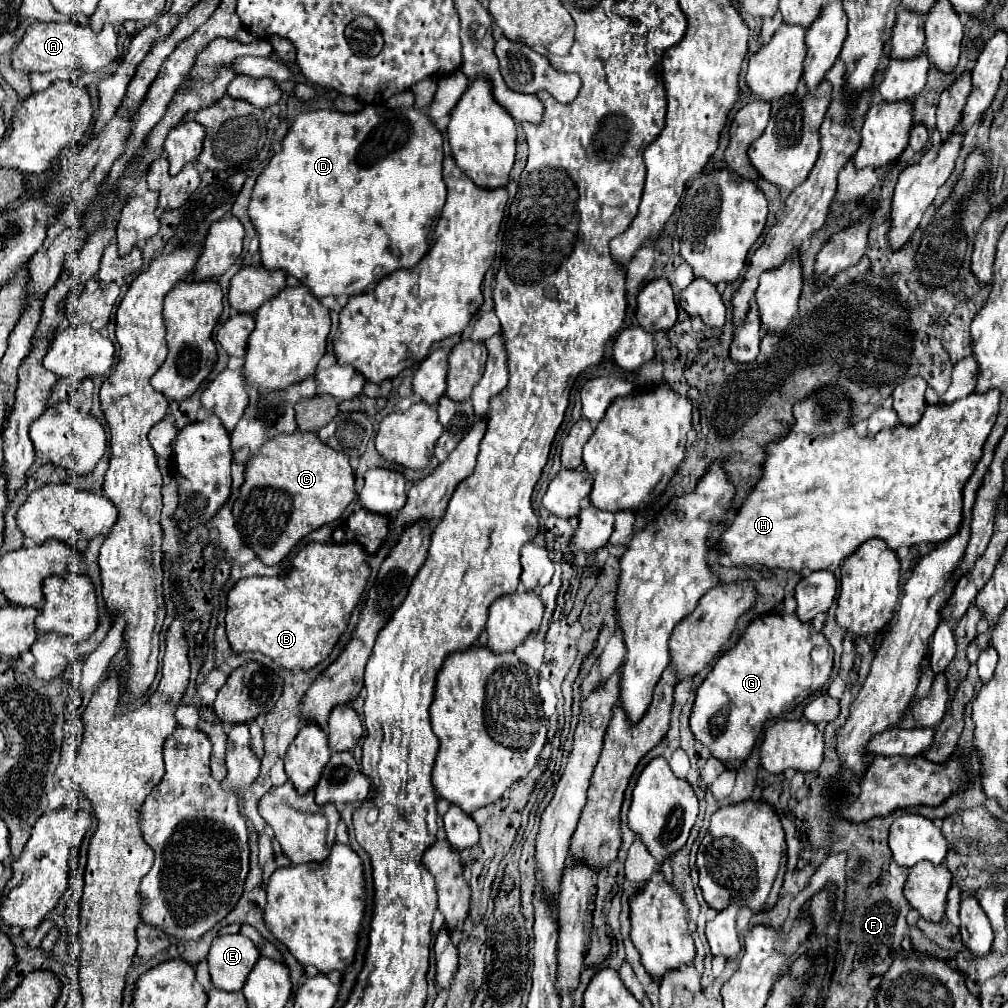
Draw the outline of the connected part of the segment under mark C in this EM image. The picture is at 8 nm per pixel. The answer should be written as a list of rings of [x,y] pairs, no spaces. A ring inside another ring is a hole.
[[[315,394],[313,398],[297,402],[295,414],[301,432],[273,436],[245,466],[245,482],[233,502],[233,516],[243,542],[253,548],[267,566],[281,564],[307,534],[335,522],[357,494],[349,456],[329,450],[329,446],[313,434],[329,424],[337,412],[339,400],[329,394]]]

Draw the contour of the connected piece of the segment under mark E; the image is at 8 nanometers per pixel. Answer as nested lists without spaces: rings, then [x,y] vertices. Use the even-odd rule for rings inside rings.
[[[243,934],[215,938],[207,956],[213,986],[225,992],[241,990],[257,958],[259,950]]]

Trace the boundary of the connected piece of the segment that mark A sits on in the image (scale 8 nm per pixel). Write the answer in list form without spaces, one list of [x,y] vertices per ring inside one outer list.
[[[73,20],[67,22],[35,22],[27,28],[25,36],[13,52],[13,68],[23,72],[51,72],[67,68],[79,74],[91,74],[107,68],[117,60],[117,32],[111,24],[105,24],[99,34],[89,26],[81,26]]]

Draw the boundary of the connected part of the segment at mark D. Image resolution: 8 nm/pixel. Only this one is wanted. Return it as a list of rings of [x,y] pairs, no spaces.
[[[365,106],[361,112],[337,112],[337,110],[315,110],[299,114],[293,126],[289,128],[289,134],[283,138],[283,150],[275,154],[269,162],[269,166],[261,172],[261,176],[255,182],[253,198],[249,204],[249,216],[251,222],[257,228],[259,234],[259,250],[261,250],[261,264],[269,270],[285,270],[287,274],[293,274],[297,280],[305,282],[311,292],[317,298],[323,296],[355,296],[367,290],[367,286],[379,282],[383,276],[389,276],[395,270],[401,268],[413,268],[429,250],[429,232],[437,218],[441,216],[441,210],[445,206],[447,188],[443,182],[443,132],[435,126],[435,122],[417,106],[389,110],[385,106]]]

